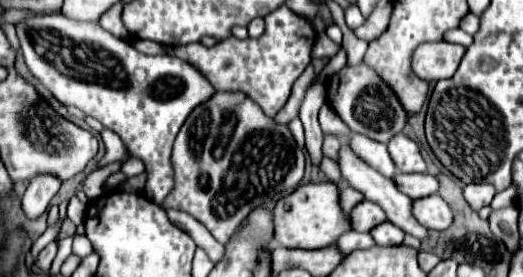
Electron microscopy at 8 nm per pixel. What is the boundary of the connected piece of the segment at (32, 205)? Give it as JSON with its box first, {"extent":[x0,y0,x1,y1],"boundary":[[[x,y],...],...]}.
{"extent":[21,173,61,219],"boundary":[[[41,173],[39,177],[33,177],[25,195],[23,195],[23,199],[21,199],[23,201],[23,211],[27,213],[27,217],[35,219],[41,213],[45,213],[49,201],[59,191],[59,187],[61,187],[61,179],[57,175]]]}

